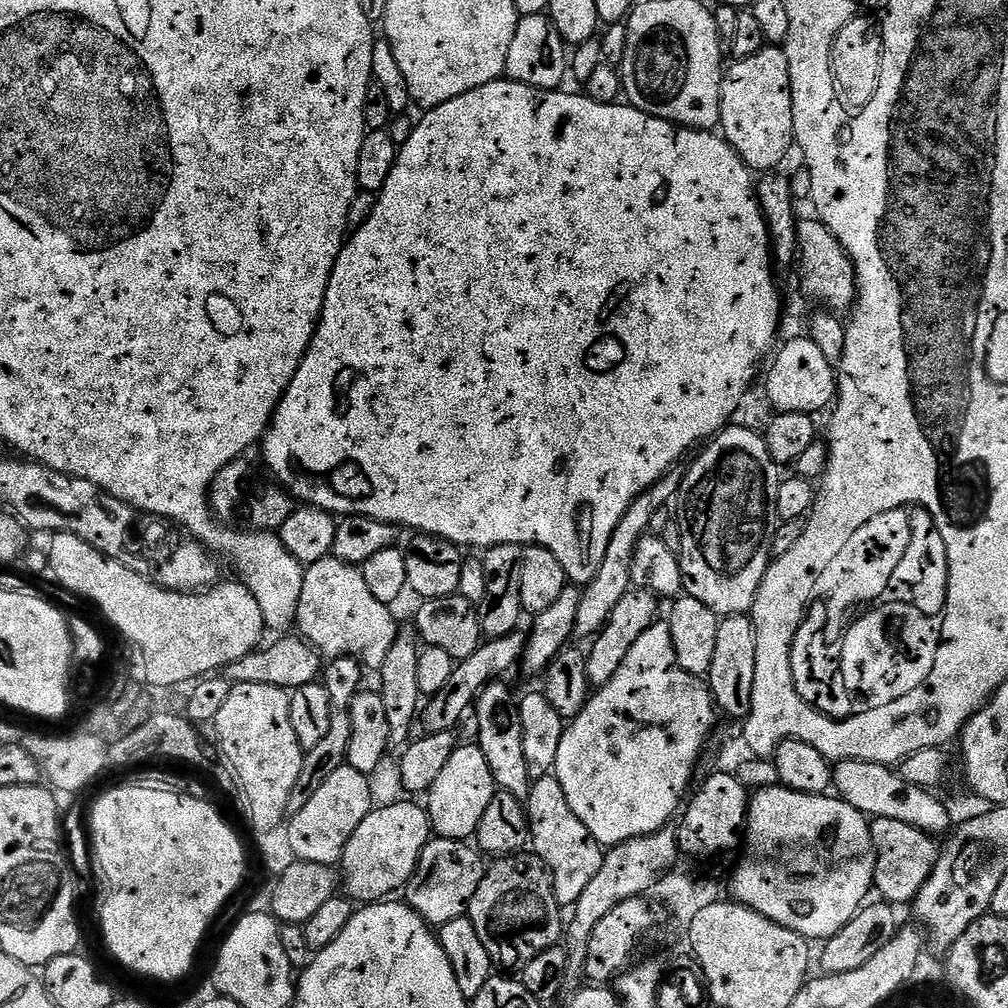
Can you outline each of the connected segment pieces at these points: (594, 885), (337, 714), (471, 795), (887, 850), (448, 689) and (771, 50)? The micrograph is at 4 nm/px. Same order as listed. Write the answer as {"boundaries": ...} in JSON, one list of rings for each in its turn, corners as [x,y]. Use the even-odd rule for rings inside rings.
{"boundaries":[[[[675,827],[660,828],[638,838],[630,838],[621,844],[611,845],[602,858],[602,866],[582,892],[580,899],[573,905],[572,918],[566,924],[564,947],[569,959],[566,974],[567,989],[577,989],[584,978],[584,966],[587,962],[588,946],[594,928],[598,922],[622,902],[635,896],[647,897],[648,891],[671,870],[678,857],[678,832]]],[[[351,656],[333,659],[328,665],[323,669],[322,683],[325,690],[330,694],[330,731],[326,733],[326,738],[322,738],[322,742],[318,742],[318,746],[305,751],[302,774],[298,774],[298,782],[290,794],[289,817],[298,814],[298,810],[302,810],[302,806],[306,806],[306,802],[310,802],[310,798],[314,798],[314,794],[321,788],[322,782],[326,782],[326,778],[330,778],[330,774],[334,774],[334,770],[345,767],[348,763],[348,747],[352,737],[350,706],[356,693],[361,691],[360,679],[366,672],[361,661]],[[328,665],[330,665],[329,668]]],[[[472,742],[461,743],[454,754],[450,754],[450,762],[446,762],[442,775],[426,793],[426,807],[433,833],[439,838],[471,841],[482,822],[482,814],[486,814],[486,806],[490,806],[497,791],[490,762],[486,760],[483,750]]],[[[875,818],[871,821],[872,841],[876,851],[875,891],[881,892],[883,899],[893,906],[911,905],[926,878],[934,870],[942,851],[941,845],[935,844],[933,837],[923,832],[918,826],[898,822],[894,818]]],[[[517,630],[506,634],[505,636],[497,636],[488,638],[481,643],[477,652],[470,654],[470,658],[459,661],[454,670],[454,674],[450,674],[450,682],[446,682],[446,686],[442,686],[442,690],[438,690],[438,694],[434,694],[423,705],[422,708],[422,728],[425,733],[430,732],[451,732],[457,726],[456,723],[463,718],[464,715],[469,715],[470,709],[477,703],[477,697],[483,692],[492,681],[499,681],[504,675],[503,672],[511,666],[512,663],[519,661],[524,654],[524,642],[526,636],[523,631]]],[[[765,46],[758,54],[754,54],[745,60],[735,61],[731,65],[733,68],[723,73],[720,82],[720,122],[718,125],[719,131],[722,133],[728,145],[732,147],[742,158],[744,165],[752,169],[756,174],[768,174],[776,168],[788,156],[788,151],[793,151],[794,148],[794,106],[792,105],[792,91],[790,90],[790,62],[786,58],[783,47],[780,46]]]]}

